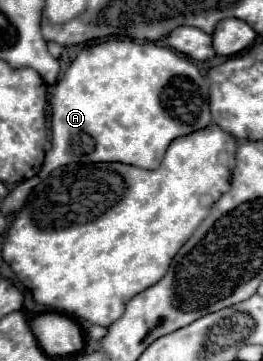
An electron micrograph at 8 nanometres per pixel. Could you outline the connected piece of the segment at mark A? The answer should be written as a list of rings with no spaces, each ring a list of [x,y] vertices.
[[[110,37],[109,41],[87,45],[64,72],[62,80],[54,84],[50,106],[52,147],[50,152],[46,152],[42,170],[38,174],[42,180],[52,170],[72,162],[122,162],[144,170],[156,170],[172,140],[212,124],[208,108],[208,84],[198,68],[172,48],[150,44],[149,41],[138,43],[129,37],[124,40]]]

